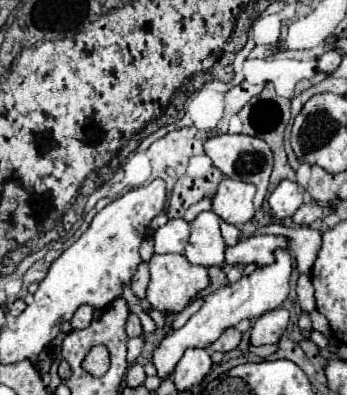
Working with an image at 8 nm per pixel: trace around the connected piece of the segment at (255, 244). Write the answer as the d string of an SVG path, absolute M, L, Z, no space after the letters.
M266 234L244 238L236 246L226 248L226 264L228 266L234 266L234 264L266 266L266 264L274 262L276 248L288 248L286 238L266 236Z

